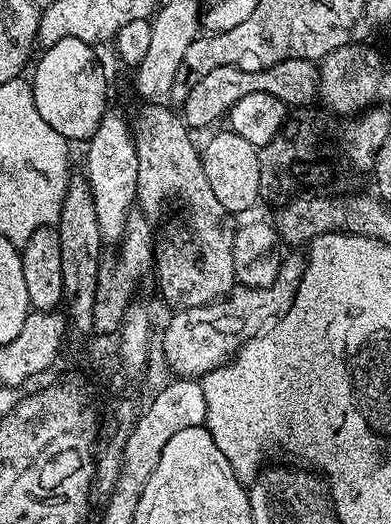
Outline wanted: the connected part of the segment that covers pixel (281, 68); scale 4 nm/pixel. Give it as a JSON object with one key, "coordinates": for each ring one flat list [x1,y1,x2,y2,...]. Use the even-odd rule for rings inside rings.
{"coordinates":[[304,58,281,60,261,72,245,72,241,68,226,66,213,68,209,76,201,76,193,88,189,88,189,96,181,103,181,117,185,125,198,132,202,126,214,127,219,117,230,115,233,104,241,100,241,96,249,96,249,92,265,92,269,96,277,96,288,107,303,106,306,102,316,101,319,93,319,67,316,63]]}

